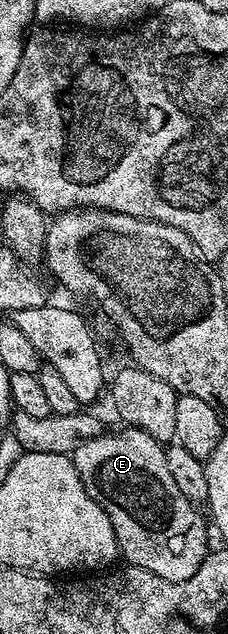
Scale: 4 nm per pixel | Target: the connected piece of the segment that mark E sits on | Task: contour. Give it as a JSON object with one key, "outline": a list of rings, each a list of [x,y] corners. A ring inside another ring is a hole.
{"outline":[[[131,427],[121,428],[121,433],[113,437],[101,435],[83,441],[77,445],[70,455],[90,499],[110,515],[110,523],[114,527],[116,536],[116,548],[121,558],[130,565],[137,565],[154,575],[158,575],[167,581],[185,581],[198,571],[198,567],[208,556],[209,522],[205,514],[199,513],[197,506],[174,483],[174,475],[170,475],[170,466],[166,464],[165,446],[154,440],[146,431]]]}

